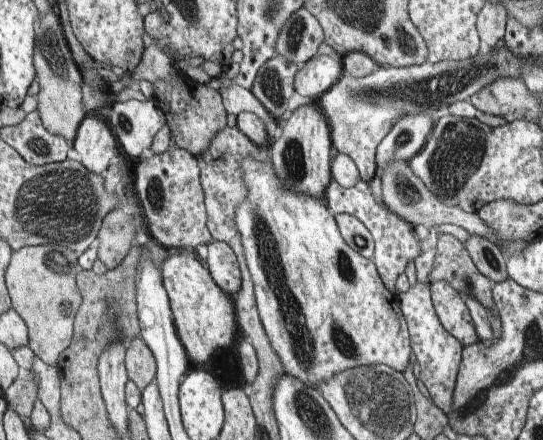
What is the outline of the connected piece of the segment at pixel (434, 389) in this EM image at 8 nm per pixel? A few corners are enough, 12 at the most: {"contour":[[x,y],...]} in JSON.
{"contour":[[430,284],[397,295],[416,377],[446,414],[464,346],[444,328]]}

